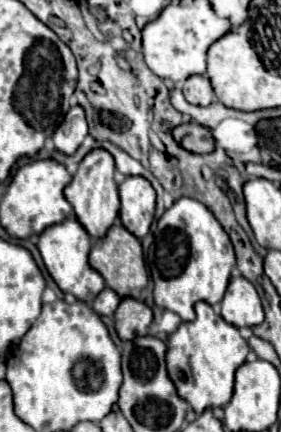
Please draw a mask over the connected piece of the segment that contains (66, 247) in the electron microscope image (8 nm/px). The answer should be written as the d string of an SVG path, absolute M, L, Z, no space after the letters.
M68 217L56 225L46 227L40 233L40 241L38 241L38 249L42 253L44 265L48 269L48 273L52 275L52 279L56 281L56 285L64 291L64 293L72 293L76 299L80 301L88 301L92 303L94 297L106 287L102 275L90 267L88 263L88 253L90 253L90 235L88 231L80 225L80 221L76 217Z

